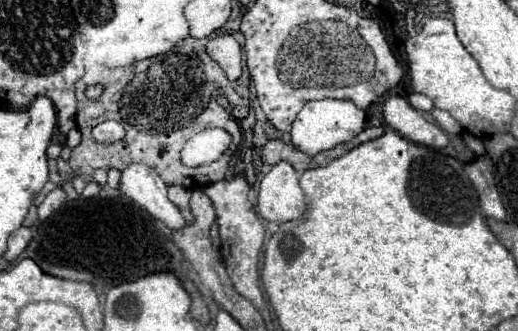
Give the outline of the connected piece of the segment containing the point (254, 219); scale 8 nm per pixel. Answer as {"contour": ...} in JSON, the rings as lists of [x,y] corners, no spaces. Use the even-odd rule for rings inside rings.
{"contour":[[[234,177],[230,181],[218,181],[206,187],[206,195],[210,195],[216,215],[218,215],[218,225],[220,225],[220,241],[222,241],[222,255],[224,263],[228,269],[228,275],[240,295],[246,295],[254,303],[256,309],[262,311],[262,315],[268,315],[268,307],[264,303],[264,297],[258,287],[258,255],[264,243],[264,225],[258,219],[254,205],[248,199],[248,183],[244,177]]]}

